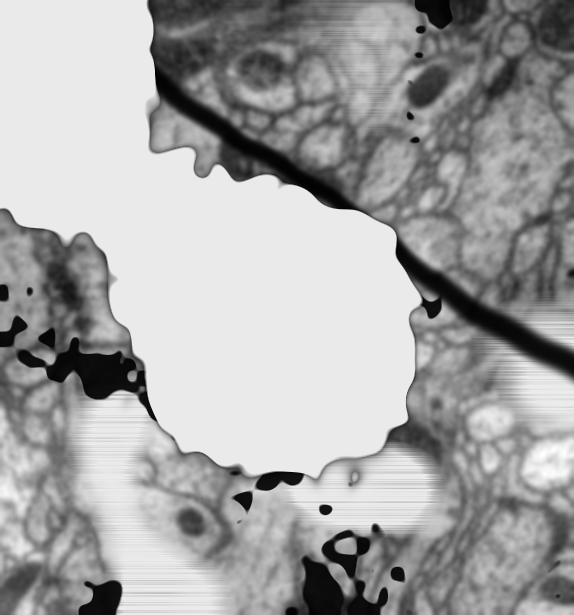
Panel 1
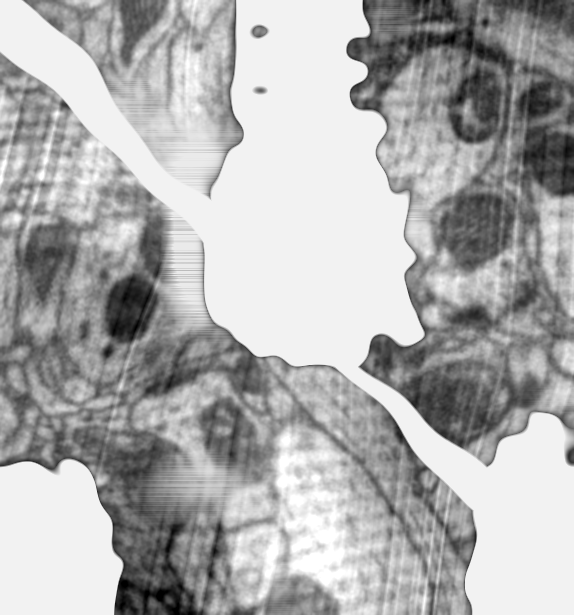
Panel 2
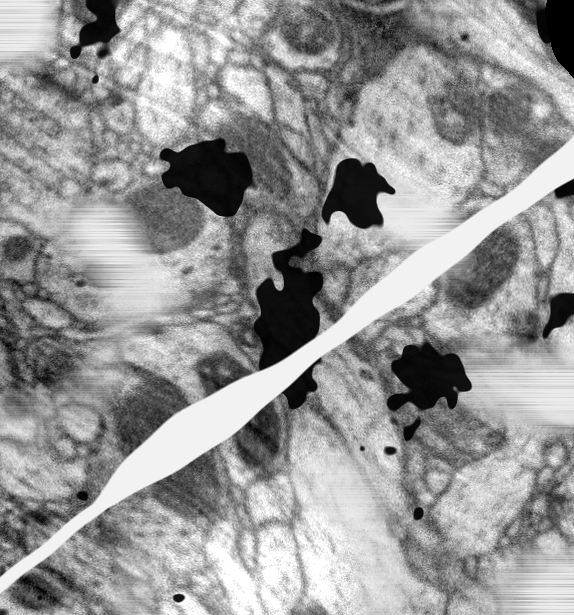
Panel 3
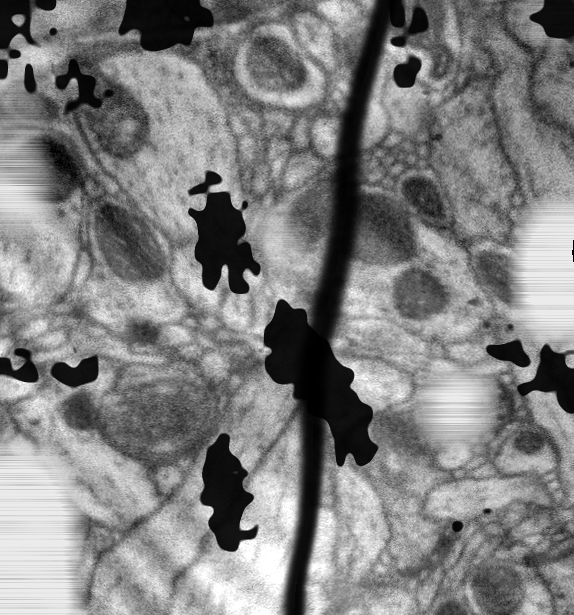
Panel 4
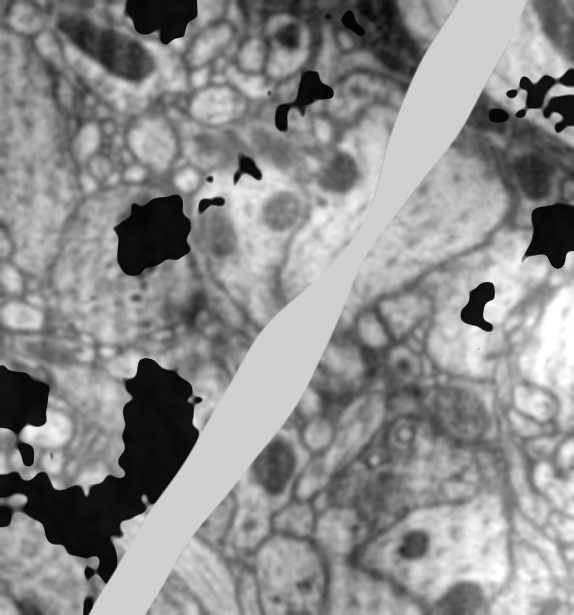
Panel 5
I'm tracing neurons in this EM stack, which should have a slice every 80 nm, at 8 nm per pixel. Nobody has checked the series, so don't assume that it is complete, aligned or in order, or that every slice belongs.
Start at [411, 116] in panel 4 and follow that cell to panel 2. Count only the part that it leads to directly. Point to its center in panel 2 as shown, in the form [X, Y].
[157, 73]

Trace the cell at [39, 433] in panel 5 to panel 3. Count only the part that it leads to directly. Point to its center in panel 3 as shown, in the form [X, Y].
[83, 424]

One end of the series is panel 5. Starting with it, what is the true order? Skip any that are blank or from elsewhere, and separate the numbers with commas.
5, 1, 3, 2, 4

